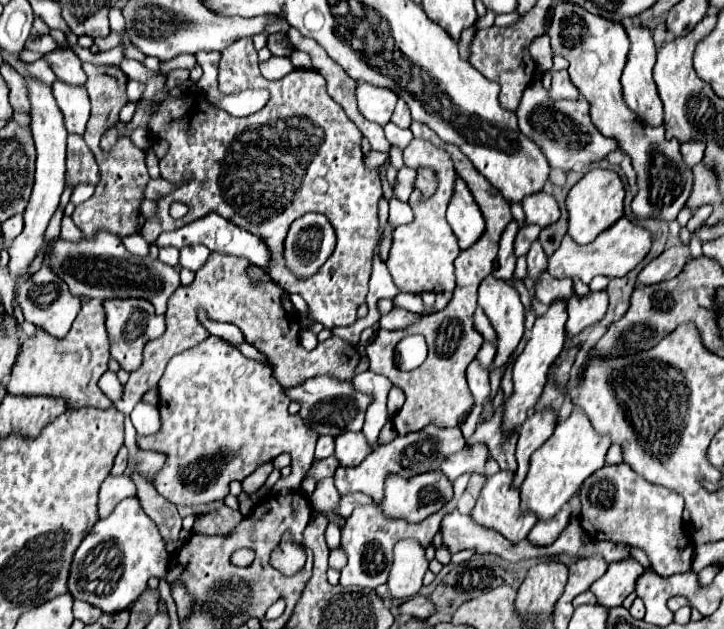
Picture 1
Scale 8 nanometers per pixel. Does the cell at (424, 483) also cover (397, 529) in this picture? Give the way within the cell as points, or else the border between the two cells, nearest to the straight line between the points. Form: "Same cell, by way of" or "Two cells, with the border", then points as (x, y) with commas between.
Two cells, with the border (379, 506), (383, 509), (384, 515), (390, 516), (392, 519), (405, 519), (412, 523), (419, 523), (440, 511)

